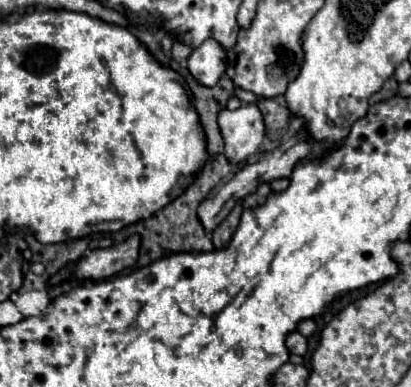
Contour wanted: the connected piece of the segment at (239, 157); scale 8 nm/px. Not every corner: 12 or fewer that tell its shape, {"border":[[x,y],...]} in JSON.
{"border":[[257,103],[219,113],[225,155],[243,163],[265,137]]}

